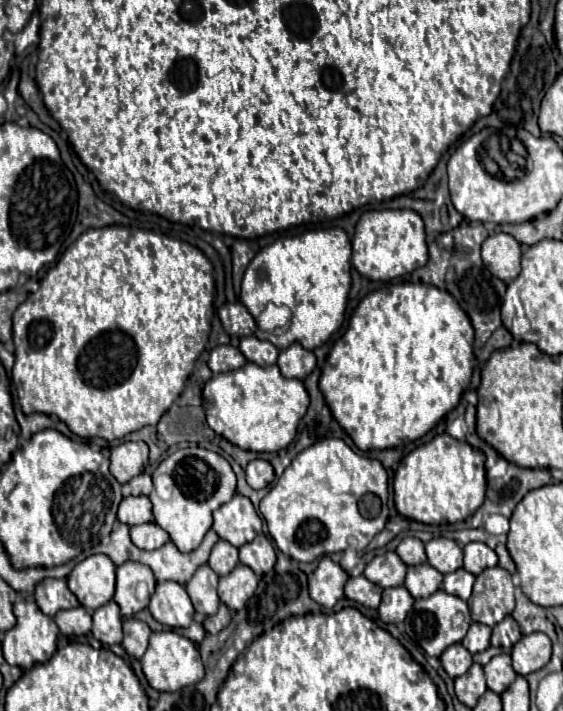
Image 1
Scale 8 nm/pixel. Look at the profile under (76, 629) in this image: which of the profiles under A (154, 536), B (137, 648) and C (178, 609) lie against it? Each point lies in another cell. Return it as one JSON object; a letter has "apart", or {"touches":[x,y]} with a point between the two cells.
{"A":"apart","B":"apart","C":"apart"}

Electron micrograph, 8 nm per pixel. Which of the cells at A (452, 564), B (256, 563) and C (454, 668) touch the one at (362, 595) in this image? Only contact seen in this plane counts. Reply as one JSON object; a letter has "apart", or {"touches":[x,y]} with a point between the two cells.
{"A":"apart","B":"apart","C":"apart"}

